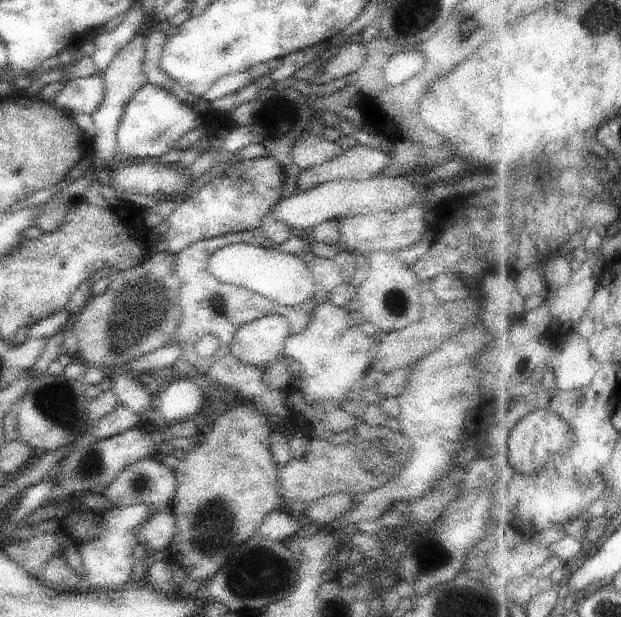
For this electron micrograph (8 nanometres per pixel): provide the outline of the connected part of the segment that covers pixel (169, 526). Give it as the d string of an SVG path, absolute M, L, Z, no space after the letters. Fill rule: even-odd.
M170 507L158 509L144 523L140 532L140 539L149 552L167 550L174 536L176 536L176 518Z

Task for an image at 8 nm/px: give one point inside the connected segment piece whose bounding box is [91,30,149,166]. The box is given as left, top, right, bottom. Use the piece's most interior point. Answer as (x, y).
(125, 76)

